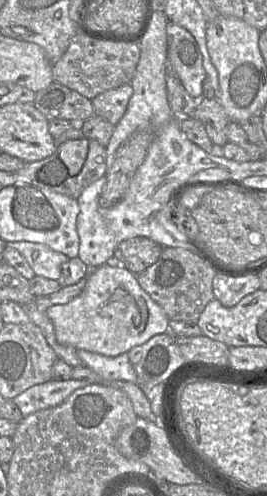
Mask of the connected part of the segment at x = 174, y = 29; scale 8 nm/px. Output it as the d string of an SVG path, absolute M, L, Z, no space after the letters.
M171 21L166 33L169 68L192 98L202 97L207 76L198 43L189 31Z

